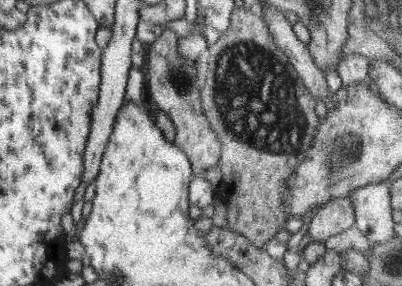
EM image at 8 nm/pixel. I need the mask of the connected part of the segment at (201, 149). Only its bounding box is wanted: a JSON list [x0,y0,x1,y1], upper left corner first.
[146,29,222,177]

